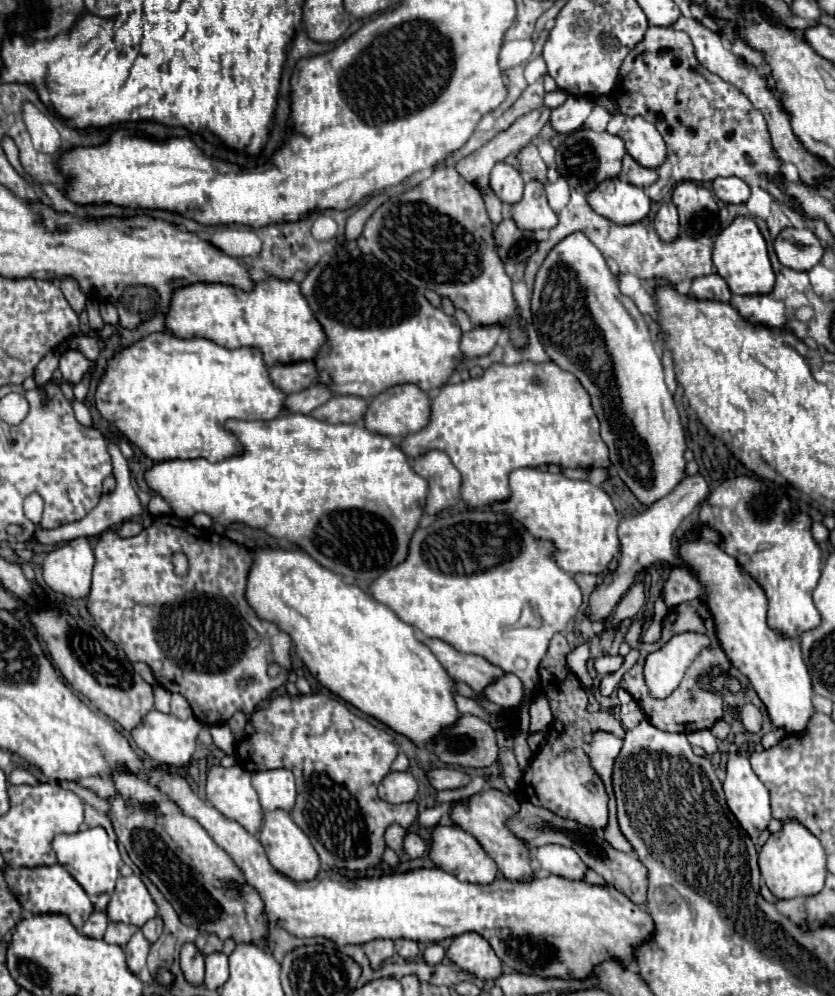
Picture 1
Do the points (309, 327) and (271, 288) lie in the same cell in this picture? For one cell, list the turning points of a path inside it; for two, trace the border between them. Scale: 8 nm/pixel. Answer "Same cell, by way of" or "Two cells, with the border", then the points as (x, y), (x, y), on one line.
Same cell, by way of (289, 321), (291, 309)

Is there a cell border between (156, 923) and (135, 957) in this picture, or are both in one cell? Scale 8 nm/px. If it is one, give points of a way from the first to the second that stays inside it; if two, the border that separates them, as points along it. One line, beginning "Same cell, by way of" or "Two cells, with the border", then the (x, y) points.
Two cells, with the border (141, 929), (142, 933), (144, 934), (144, 937), (148, 940), (148, 943), (151, 944)

